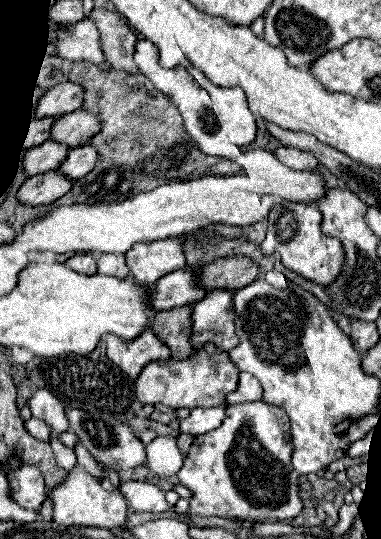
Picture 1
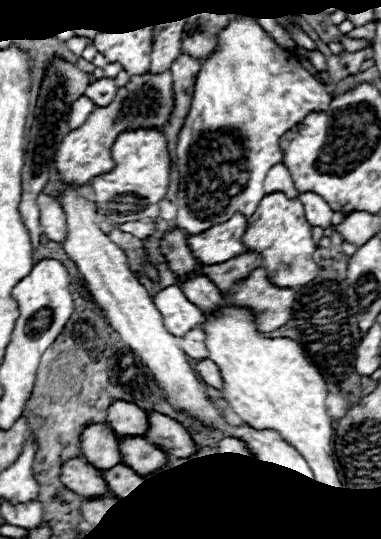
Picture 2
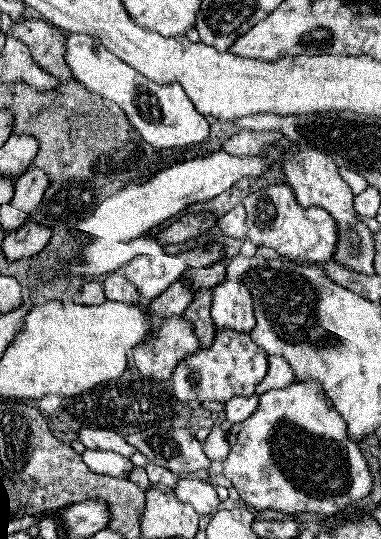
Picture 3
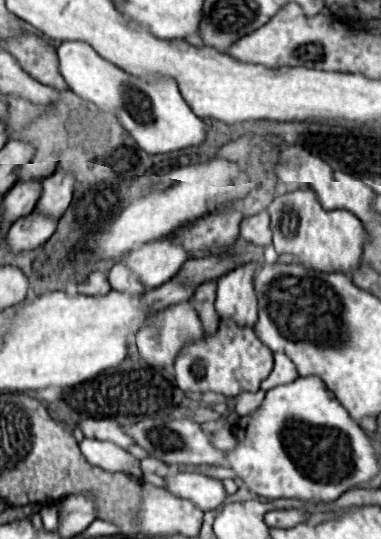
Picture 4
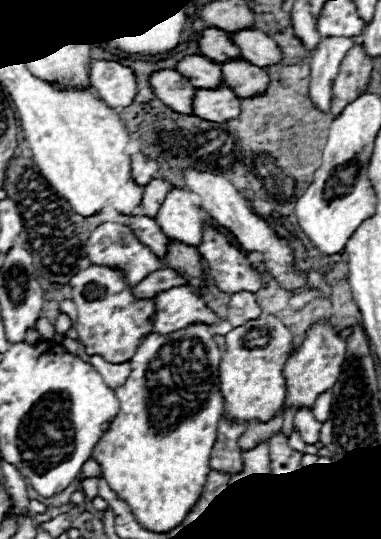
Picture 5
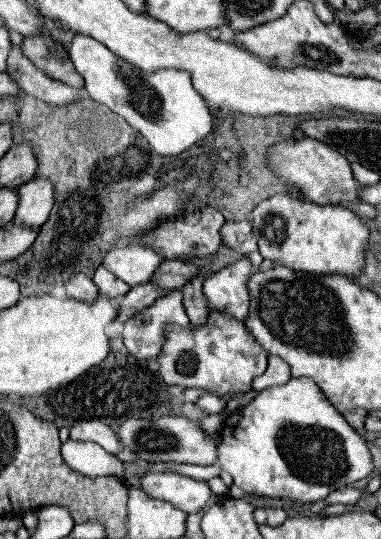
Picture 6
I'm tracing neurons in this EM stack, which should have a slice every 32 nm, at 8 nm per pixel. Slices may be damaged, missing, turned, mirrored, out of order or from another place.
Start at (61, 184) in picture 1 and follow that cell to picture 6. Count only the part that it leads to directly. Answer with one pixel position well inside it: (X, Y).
(6, 245)

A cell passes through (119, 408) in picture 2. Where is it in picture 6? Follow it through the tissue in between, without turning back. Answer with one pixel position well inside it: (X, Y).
(35, 201)

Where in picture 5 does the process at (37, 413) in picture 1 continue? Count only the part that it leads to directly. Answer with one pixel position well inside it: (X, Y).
(11, 224)

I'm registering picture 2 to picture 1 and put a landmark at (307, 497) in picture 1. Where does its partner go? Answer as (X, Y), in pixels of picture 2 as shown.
(352, 88)

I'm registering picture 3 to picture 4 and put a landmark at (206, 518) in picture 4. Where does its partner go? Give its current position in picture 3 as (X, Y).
(201, 524)

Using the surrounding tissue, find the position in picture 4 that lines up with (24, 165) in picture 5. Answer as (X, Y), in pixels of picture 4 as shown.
(57, 399)

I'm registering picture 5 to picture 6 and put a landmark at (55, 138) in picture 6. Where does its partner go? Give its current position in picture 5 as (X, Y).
(278, 106)

